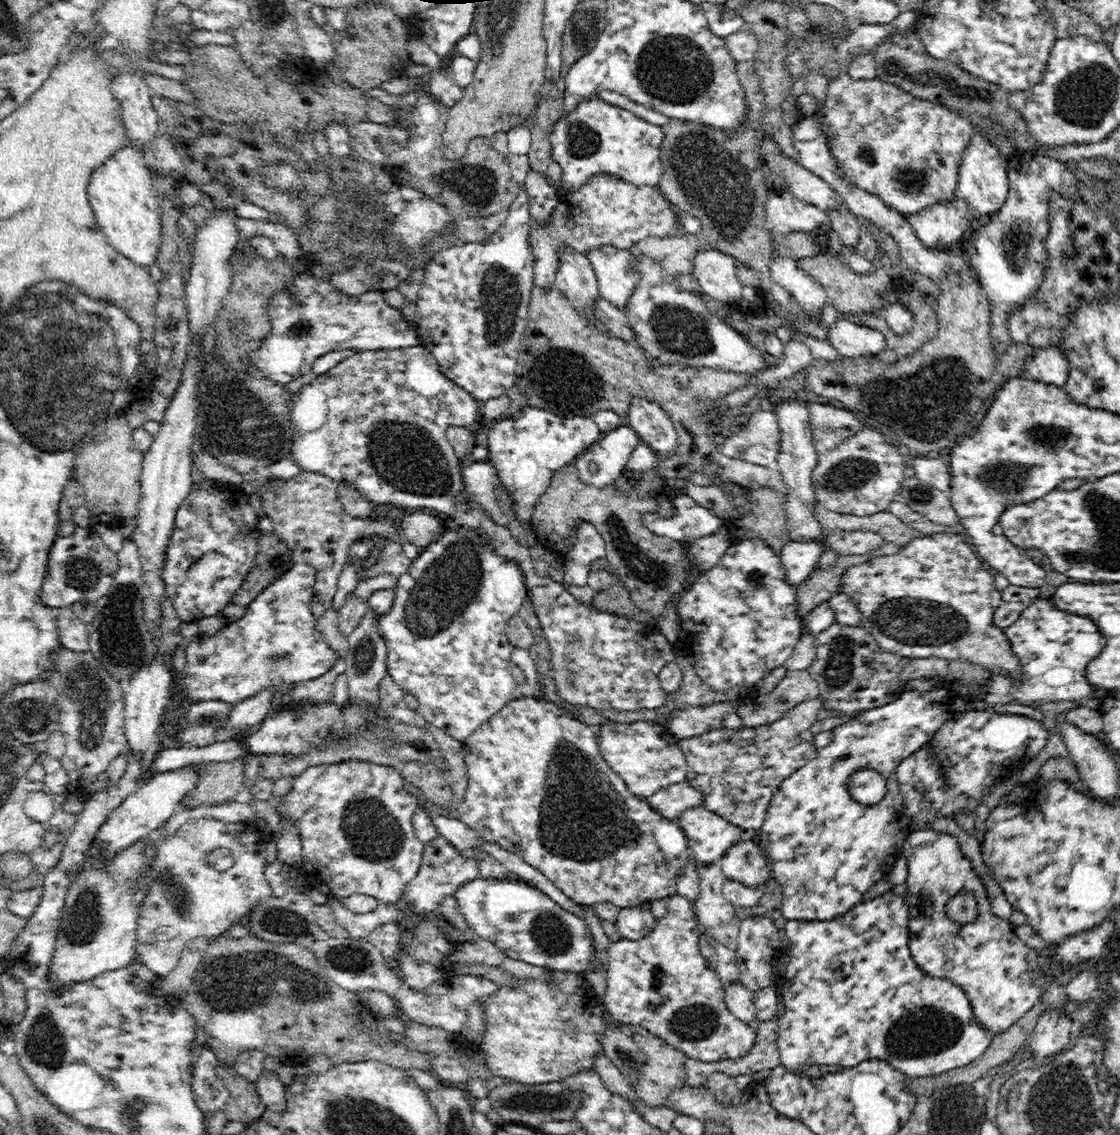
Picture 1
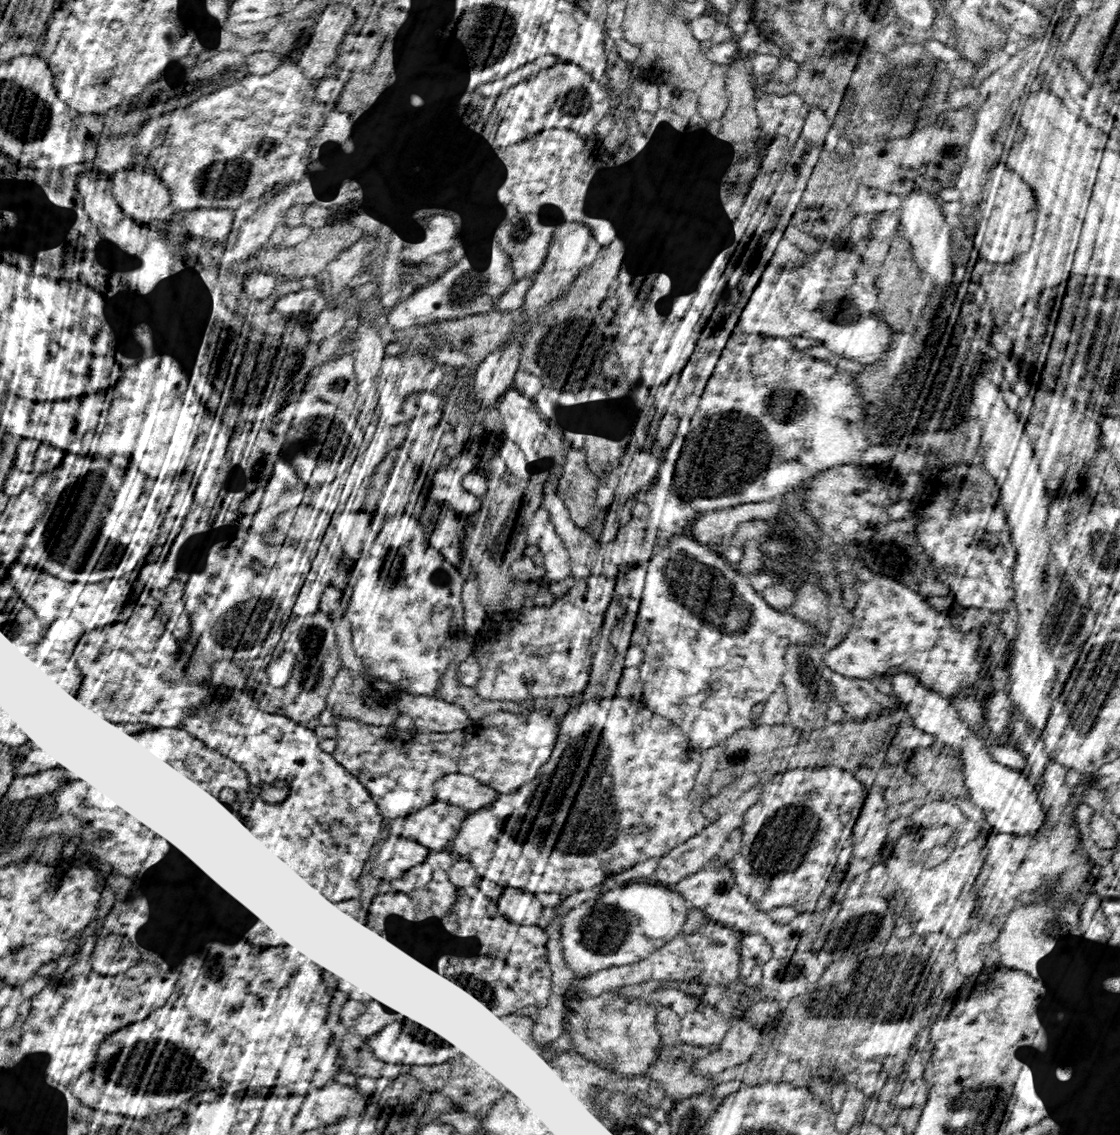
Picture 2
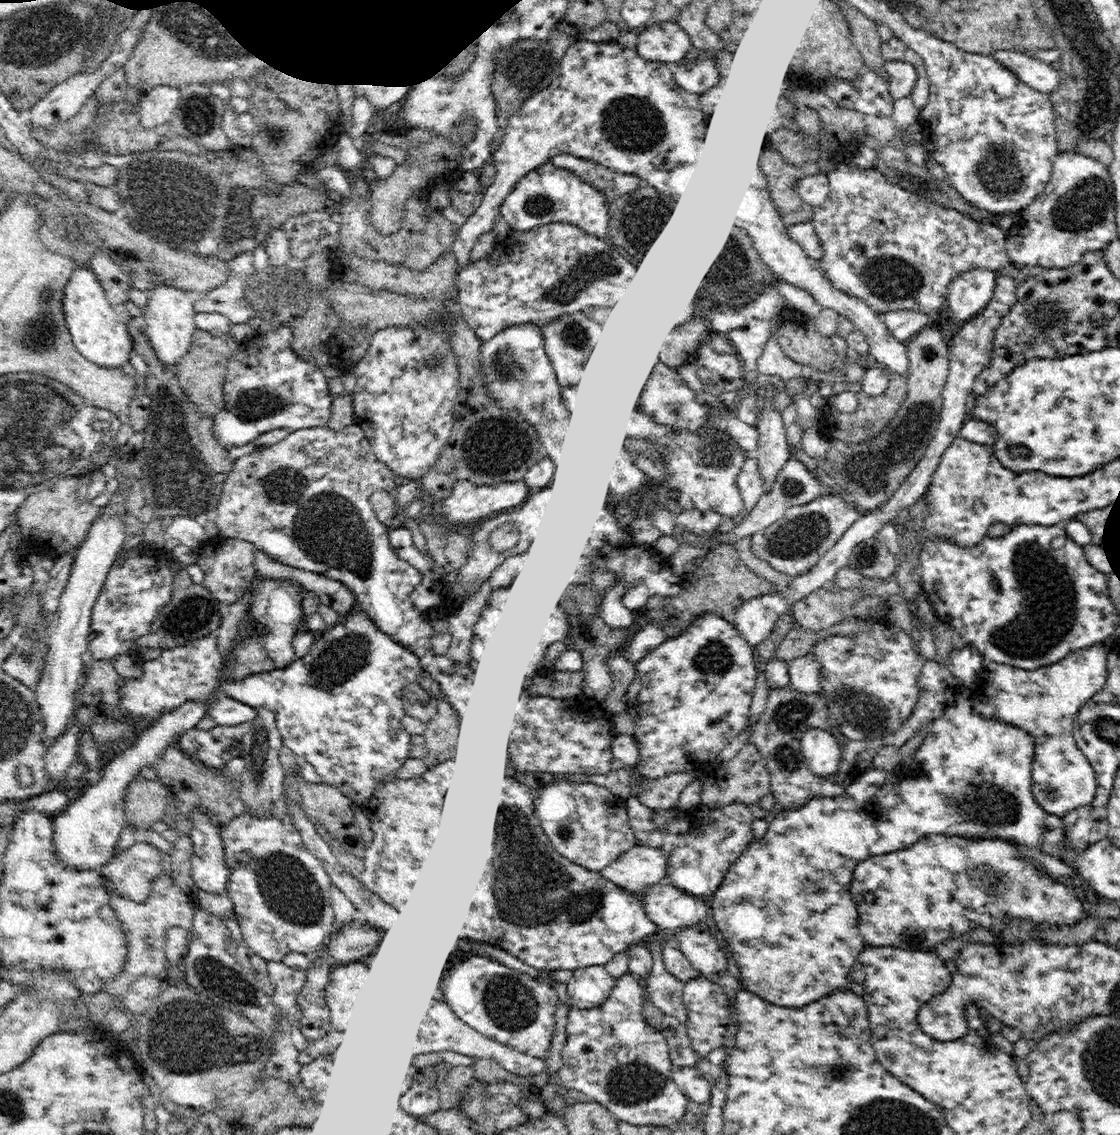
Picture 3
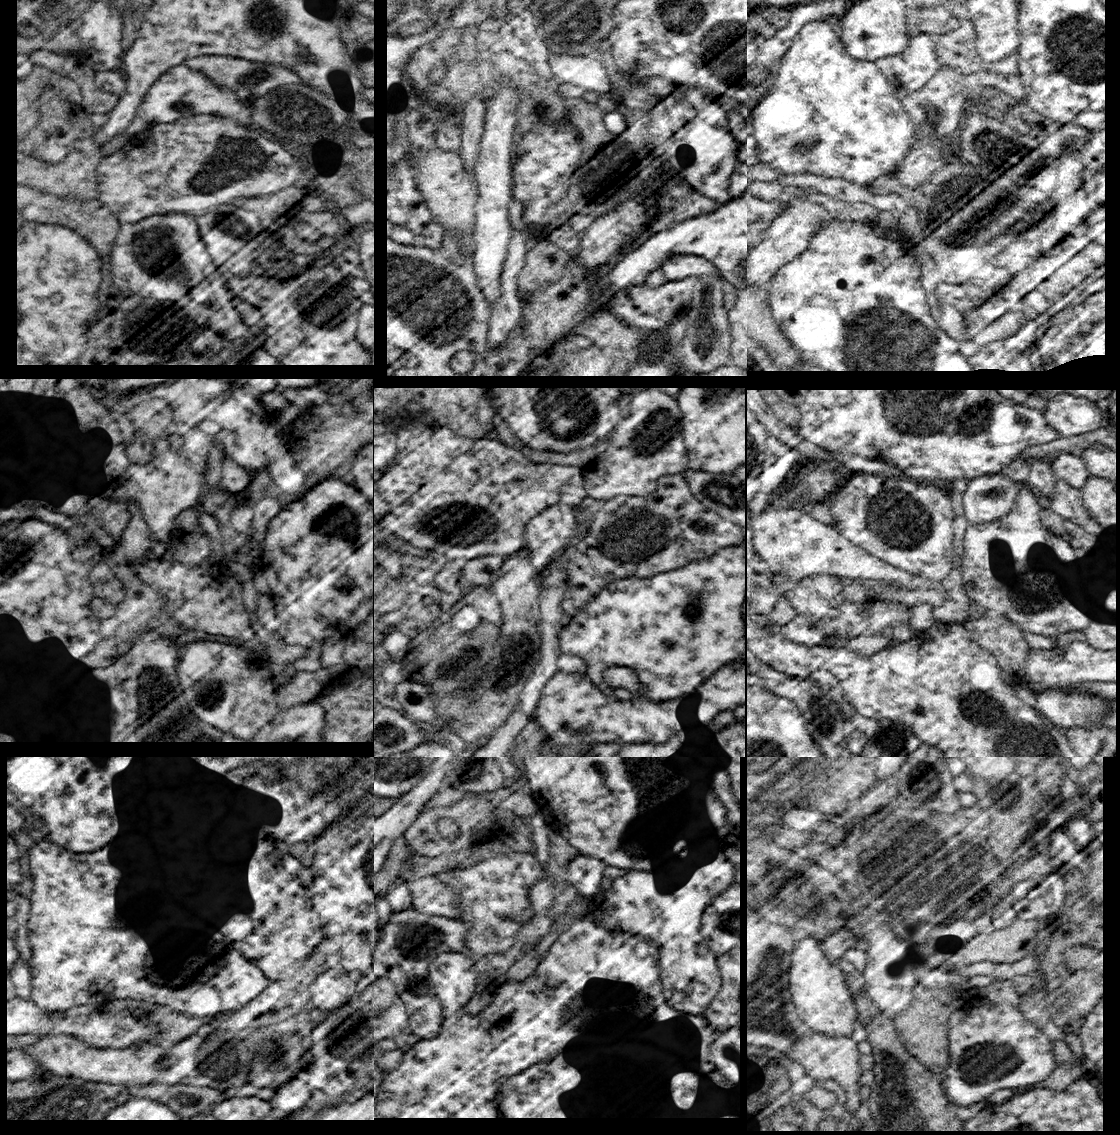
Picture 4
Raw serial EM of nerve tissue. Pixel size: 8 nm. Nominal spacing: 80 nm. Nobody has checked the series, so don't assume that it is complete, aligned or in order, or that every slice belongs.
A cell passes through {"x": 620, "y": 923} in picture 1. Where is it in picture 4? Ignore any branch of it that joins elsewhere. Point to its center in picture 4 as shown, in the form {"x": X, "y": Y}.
{"x": 987, "y": 498}

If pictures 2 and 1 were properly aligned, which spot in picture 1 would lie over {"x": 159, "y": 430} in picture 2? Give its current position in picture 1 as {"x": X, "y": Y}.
{"x": 1029, "y": 452}

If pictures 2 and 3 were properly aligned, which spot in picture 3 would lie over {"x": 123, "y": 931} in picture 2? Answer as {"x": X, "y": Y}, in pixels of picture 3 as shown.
{"x": 931, "y": 995}

